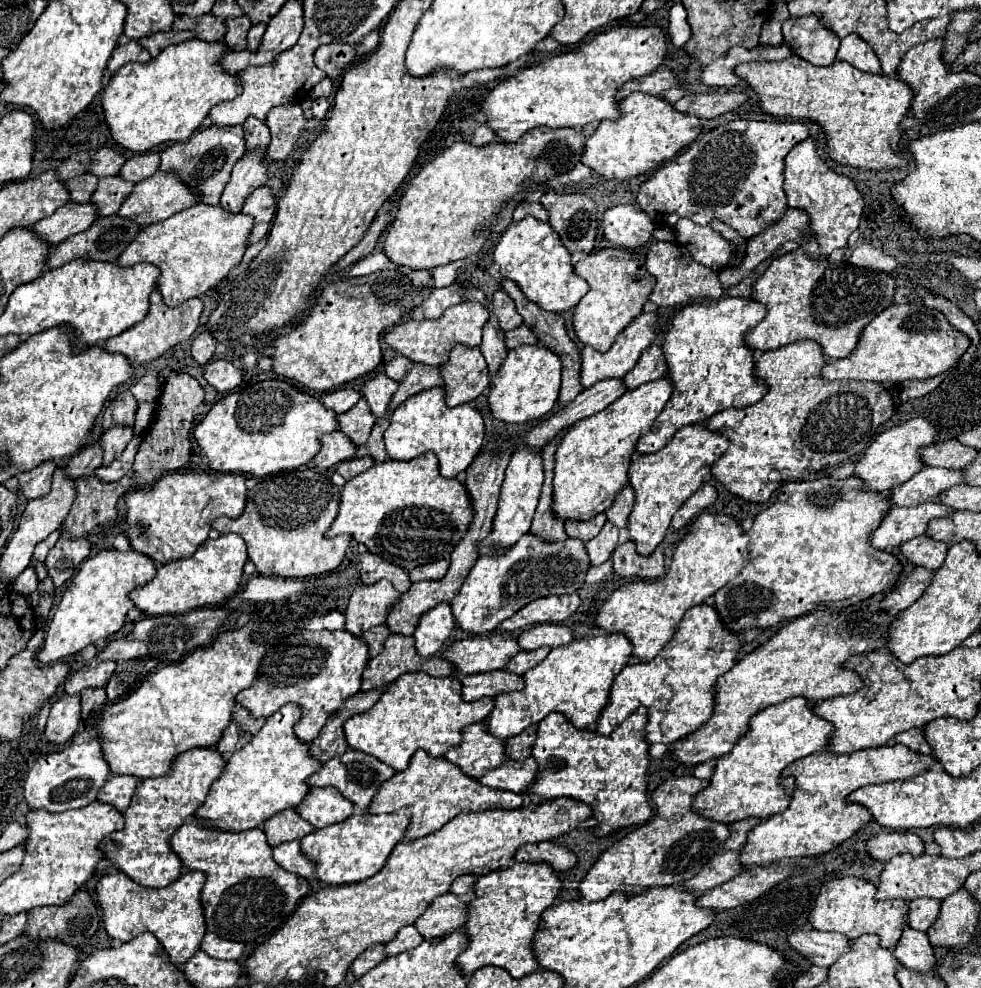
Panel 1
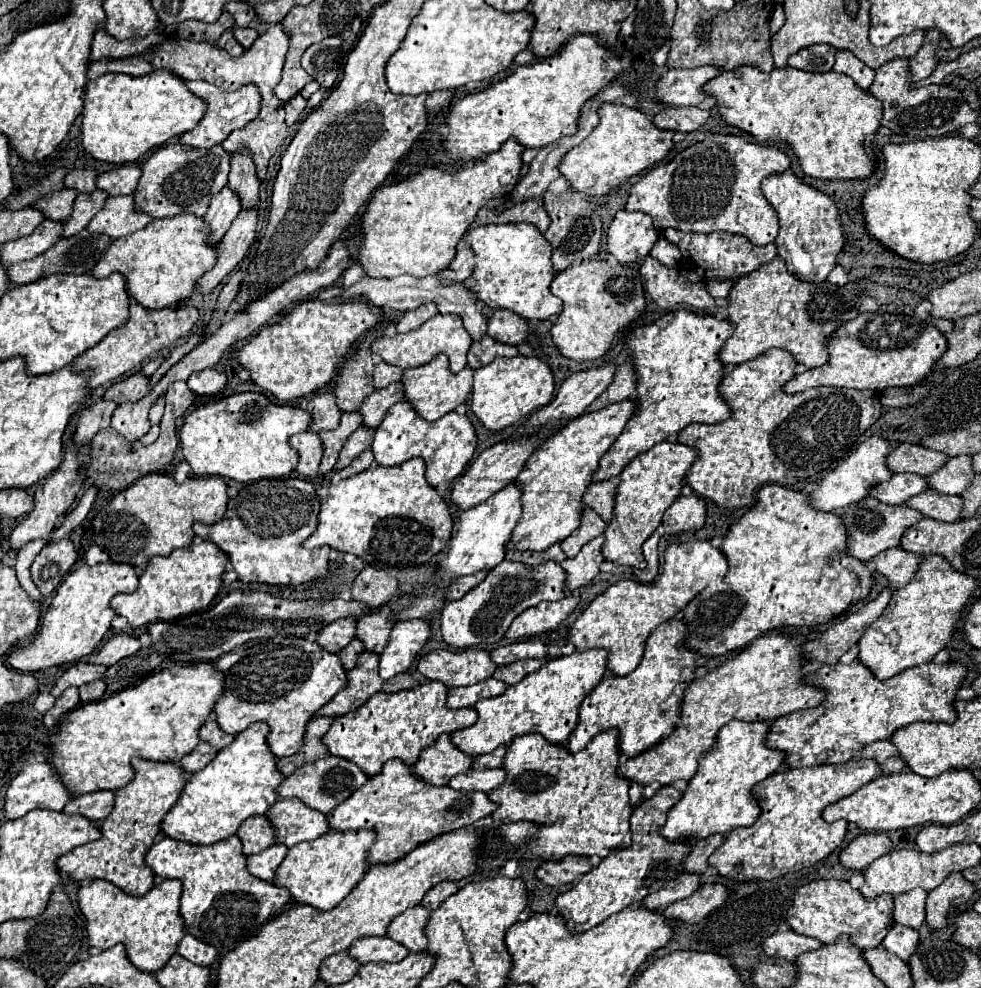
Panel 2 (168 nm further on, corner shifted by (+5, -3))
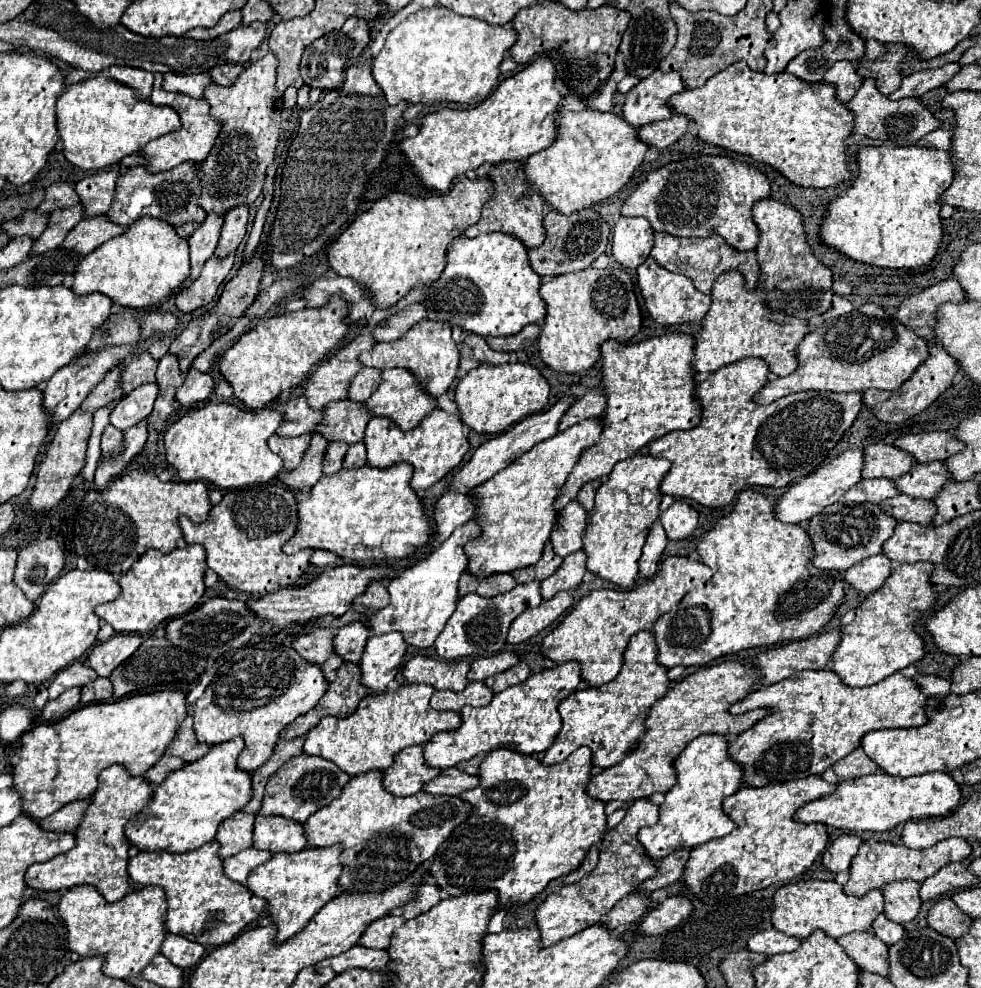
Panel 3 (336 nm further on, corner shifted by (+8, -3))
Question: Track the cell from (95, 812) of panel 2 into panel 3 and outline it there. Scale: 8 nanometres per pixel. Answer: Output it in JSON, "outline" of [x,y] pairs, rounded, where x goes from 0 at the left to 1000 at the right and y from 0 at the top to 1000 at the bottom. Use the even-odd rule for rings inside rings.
{"outline":[[[92,809],[86,811],[73,811],[69,815],[65,815],[63,819],[59,819],[57,823],[49,825],[47,829],[41,831],[41,837],[49,839],[49,841],[77,841],[86,829],[86,823],[90,819]]]}

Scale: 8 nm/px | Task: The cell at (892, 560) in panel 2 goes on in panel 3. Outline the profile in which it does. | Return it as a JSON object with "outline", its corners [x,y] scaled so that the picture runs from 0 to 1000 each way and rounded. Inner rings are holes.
{"outline":[[[897,560],[873,570],[873,574],[866,574],[860,580],[860,586],[866,594],[873,594],[875,598],[887,602],[903,590],[907,580],[909,580],[909,568],[901,560]]]}

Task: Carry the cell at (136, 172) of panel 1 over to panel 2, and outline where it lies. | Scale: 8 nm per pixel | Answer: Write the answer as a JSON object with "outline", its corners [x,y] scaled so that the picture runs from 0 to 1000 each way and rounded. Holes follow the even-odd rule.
{"outline":[[[121,167],[99,179],[99,191],[107,193],[111,199],[134,197],[140,189],[140,183],[142,183],[140,167]]]}

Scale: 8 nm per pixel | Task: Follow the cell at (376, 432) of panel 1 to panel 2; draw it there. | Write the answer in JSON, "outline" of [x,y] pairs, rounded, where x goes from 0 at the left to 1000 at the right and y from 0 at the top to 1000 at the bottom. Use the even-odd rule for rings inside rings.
{"outline":[[[366,432],[362,438],[356,440],[354,448],[350,450],[348,454],[348,461],[341,469],[341,477],[348,477],[350,473],[354,473],[368,456],[372,456],[374,452],[378,452],[378,446],[380,446],[380,434],[374,434],[374,432]]]}

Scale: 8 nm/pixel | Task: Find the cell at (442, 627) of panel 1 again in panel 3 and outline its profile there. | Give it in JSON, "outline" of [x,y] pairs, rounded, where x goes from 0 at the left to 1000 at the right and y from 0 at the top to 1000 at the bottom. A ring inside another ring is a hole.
{"outline":[[[400,639],[391,643],[379,643],[373,651],[371,663],[367,667],[369,691],[387,701],[404,685],[416,653],[412,651],[412,641]]]}

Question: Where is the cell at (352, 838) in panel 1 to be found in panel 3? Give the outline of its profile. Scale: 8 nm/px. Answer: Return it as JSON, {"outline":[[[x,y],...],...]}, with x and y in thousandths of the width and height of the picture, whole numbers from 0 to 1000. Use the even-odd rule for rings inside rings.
{"outline":[[[343,853],[338,857],[312,857],[304,863],[279,863],[273,873],[261,878],[253,888],[251,898],[273,912],[273,924],[283,936],[281,952],[292,952],[308,942],[312,934],[347,904],[345,890],[351,880],[347,873],[347,861],[349,857]]]}

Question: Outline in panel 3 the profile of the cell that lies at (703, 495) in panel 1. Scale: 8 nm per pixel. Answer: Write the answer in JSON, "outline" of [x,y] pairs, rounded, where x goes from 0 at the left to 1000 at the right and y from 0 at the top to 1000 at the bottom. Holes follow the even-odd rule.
{"outline":[[[691,505],[673,521],[673,529],[681,546],[699,546],[712,533],[712,519],[705,511]]]}

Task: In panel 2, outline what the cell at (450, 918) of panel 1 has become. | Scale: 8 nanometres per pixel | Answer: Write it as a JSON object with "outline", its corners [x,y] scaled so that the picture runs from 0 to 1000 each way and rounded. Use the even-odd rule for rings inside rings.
{"outline":[[[427,916],[411,922],[399,932],[392,948],[403,950],[411,959],[415,959],[417,965],[431,963],[435,959],[435,948],[431,946],[431,940],[437,932],[437,926],[439,926],[439,922],[433,918],[427,918]]]}

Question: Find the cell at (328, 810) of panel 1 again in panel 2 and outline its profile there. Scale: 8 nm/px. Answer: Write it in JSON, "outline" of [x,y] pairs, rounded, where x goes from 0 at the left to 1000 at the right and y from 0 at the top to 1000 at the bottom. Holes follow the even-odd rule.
{"outline":[[[282,809],[270,825],[280,839],[282,853],[299,857],[307,851],[319,851],[335,841],[329,823],[311,817],[305,809]]]}

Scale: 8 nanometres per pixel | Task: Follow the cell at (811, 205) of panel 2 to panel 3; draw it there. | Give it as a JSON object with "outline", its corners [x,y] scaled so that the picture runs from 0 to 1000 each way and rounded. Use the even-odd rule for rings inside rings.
{"outline":[[[787,199],[775,201],[767,210],[767,220],[775,230],[775,246],[771,250],[773,266],[777,272],[775,288],[785,295],[787,313],[801,313],[815,323],[828,323],[844,315],[848,305],[848,274],[830,258],[820,220],[807,207],[799,207]]]}

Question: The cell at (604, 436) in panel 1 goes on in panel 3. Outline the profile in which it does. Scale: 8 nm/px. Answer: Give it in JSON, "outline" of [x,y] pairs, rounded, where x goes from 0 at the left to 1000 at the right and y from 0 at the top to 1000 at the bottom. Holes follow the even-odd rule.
{"outline":[[[595,424],[581,434],[571,436],[569,440],[544,450],[514,477],[508,477],[502,485],[485,493],[483,503],[487,517],[491,519],[491,544],[475,552],[479,562],[479,580],[520,580],[524,576],[538,574],[552,564],[555,552],[561,548],[569,523],[565,507],[585,471],[589,469],[593,456],[601,454],[614,442],[614,436],[616,424]]]}

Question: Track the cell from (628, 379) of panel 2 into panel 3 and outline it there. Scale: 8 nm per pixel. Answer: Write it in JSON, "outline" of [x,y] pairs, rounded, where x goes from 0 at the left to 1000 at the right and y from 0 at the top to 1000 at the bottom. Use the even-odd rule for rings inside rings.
{"outline":[[[608,392],[603,396],[599,396],[595,402],[591,402],[585,410],[583,416],[579,416],[579,420],[575,420],[575,424],[571,426],[571,436],[599,424],[599,422],[612,422],[612,418],[618,414],[618,398],[614,396],[614,392]]]}

